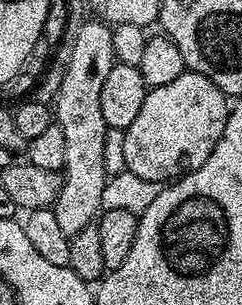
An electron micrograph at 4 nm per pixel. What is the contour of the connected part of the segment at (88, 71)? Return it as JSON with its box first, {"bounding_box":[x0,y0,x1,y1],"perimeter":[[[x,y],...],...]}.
{"bounding_box":[52,22,116,236],"perimeter":[[[93,22],[73,32],[72,57],[52,104],[53,118],[64,133],[64,165],[60,172],[62,184],[52,210],[56,213],[60,229],[68,236],[80,233],[80,229],[97,220],[102,211],[102,194],[108,178],[104,169],[104,141],[108,128],[104,113],[100,113],[100,89],[116,62],[114,35],[107,24]]]}

